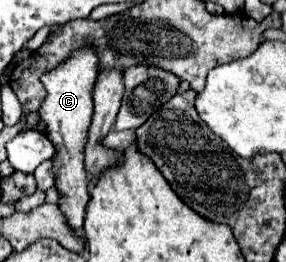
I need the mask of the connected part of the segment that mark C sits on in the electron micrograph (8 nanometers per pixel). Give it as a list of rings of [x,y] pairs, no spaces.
[[[81,48],[75,50],[69,60],[59,64],[59,68],[41,76],[41,82],[47,88],[47,98],[39,110],[39,116],[47,124],[49,140],[55,144],[55,154],[51,160],[53,160],[55,186],[63,196],[59,200],[59,206],[77,236],[83,236],[85,206],[89,202],[89,180],[83,170],[83,144],[87,140],[87,128],[91,124],[91,114],[93,114],[91,92],[97,80],[97,78],[89,78],[87,74],[91,74],[95,68],[97,68],[97,56],[93,48]]]

